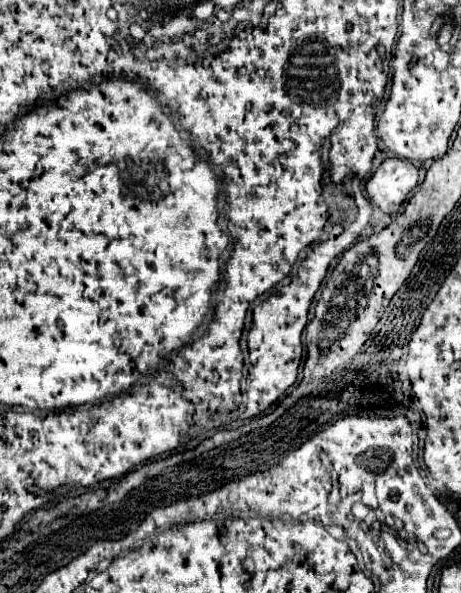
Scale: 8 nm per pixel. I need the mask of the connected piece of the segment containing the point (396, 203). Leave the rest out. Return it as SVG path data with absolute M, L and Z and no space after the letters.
M384 159L366 183L370 201L384 213L394 215L418 185L418 169L408 159Z

